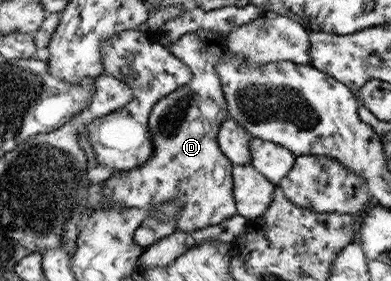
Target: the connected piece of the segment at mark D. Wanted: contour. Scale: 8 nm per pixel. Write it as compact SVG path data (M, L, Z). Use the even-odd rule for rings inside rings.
M196 30L194 33L186 34L169 50L173 52L182 63L185 63L193 72L192 81L182 86L180 90L174 90L172 94L166 95L153 109L149 115L149 128L152 132L153 144L156 150L153 157L145 165L136 170L114 171L114 173L100 184L90 187L90 199L87 209L96 211L101 206L103 199L109 203L121 203L124 207L134 207L146 213L160 203L166 203L170 199L176 199L182 207L177 218L169 223L158 222L155 218L144 218L134 233L134 243L140 247L153 246L162 238L172 235L177 231L196 231L205 227L218 225L226 219L233 218L237 214L237 202L234 192L233 162L224 154L219 146L218 133L220 127L228 119L229 101L226 101L224 84L221 83L220 72L217 71L218 63L228 53L228 36L222 36L218 32Z

